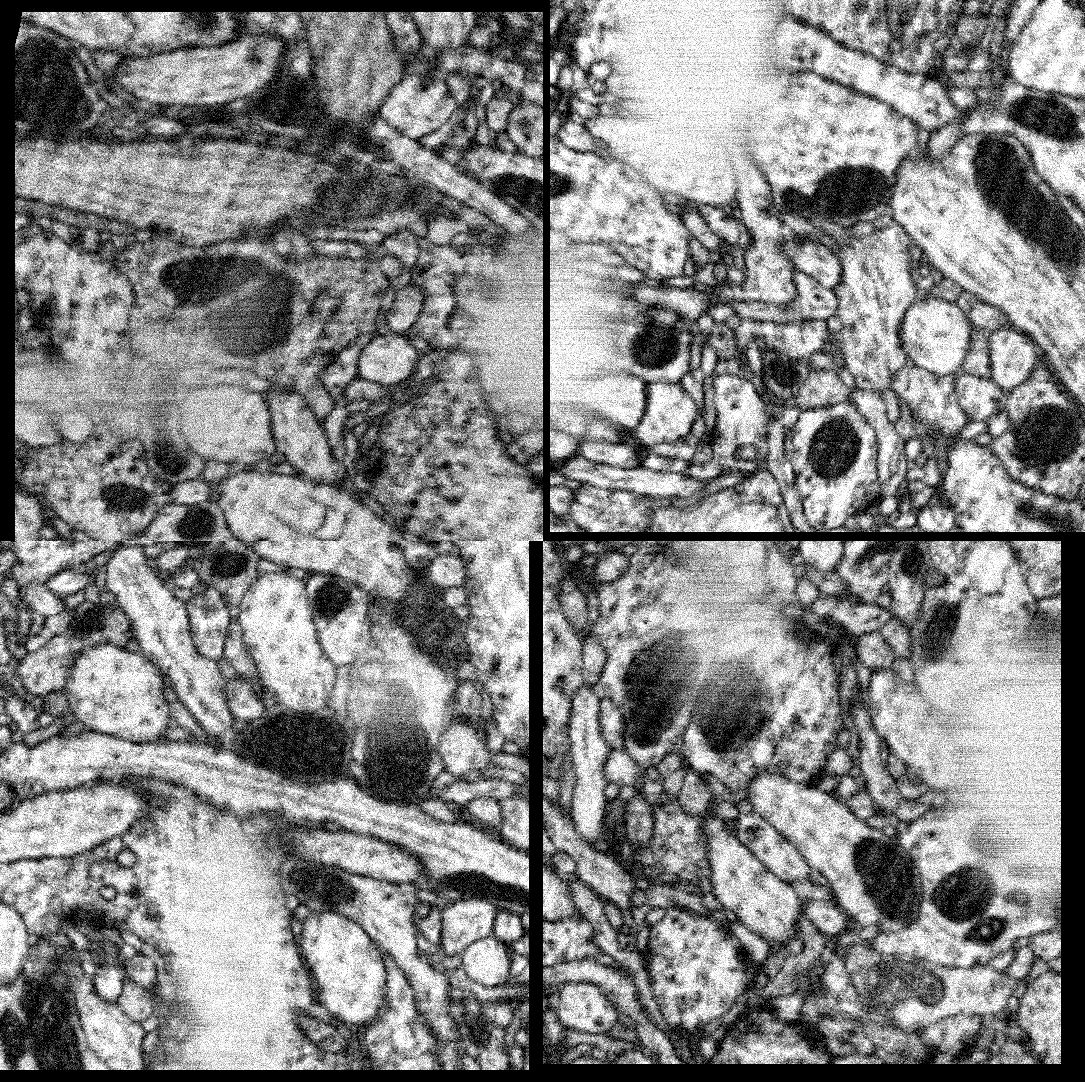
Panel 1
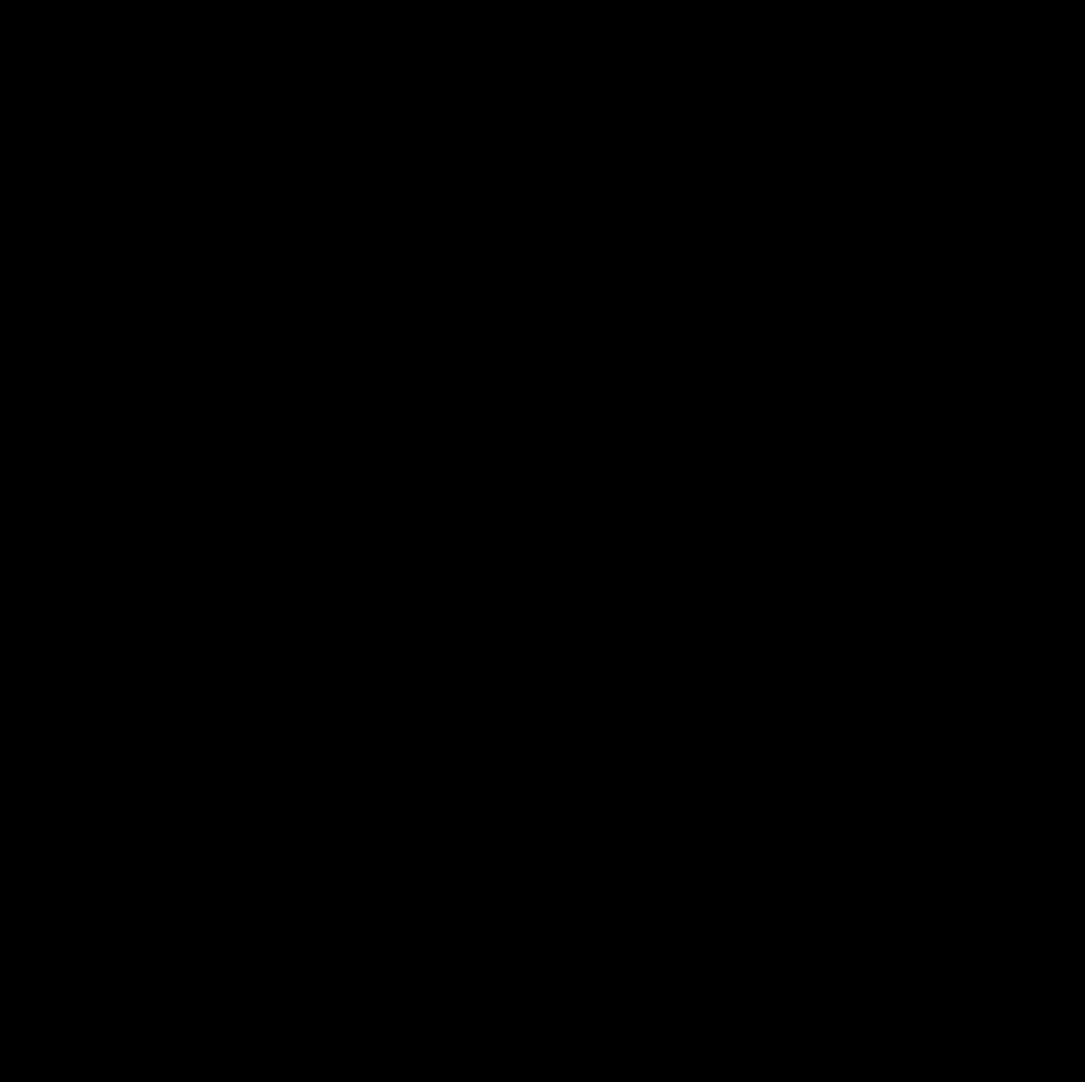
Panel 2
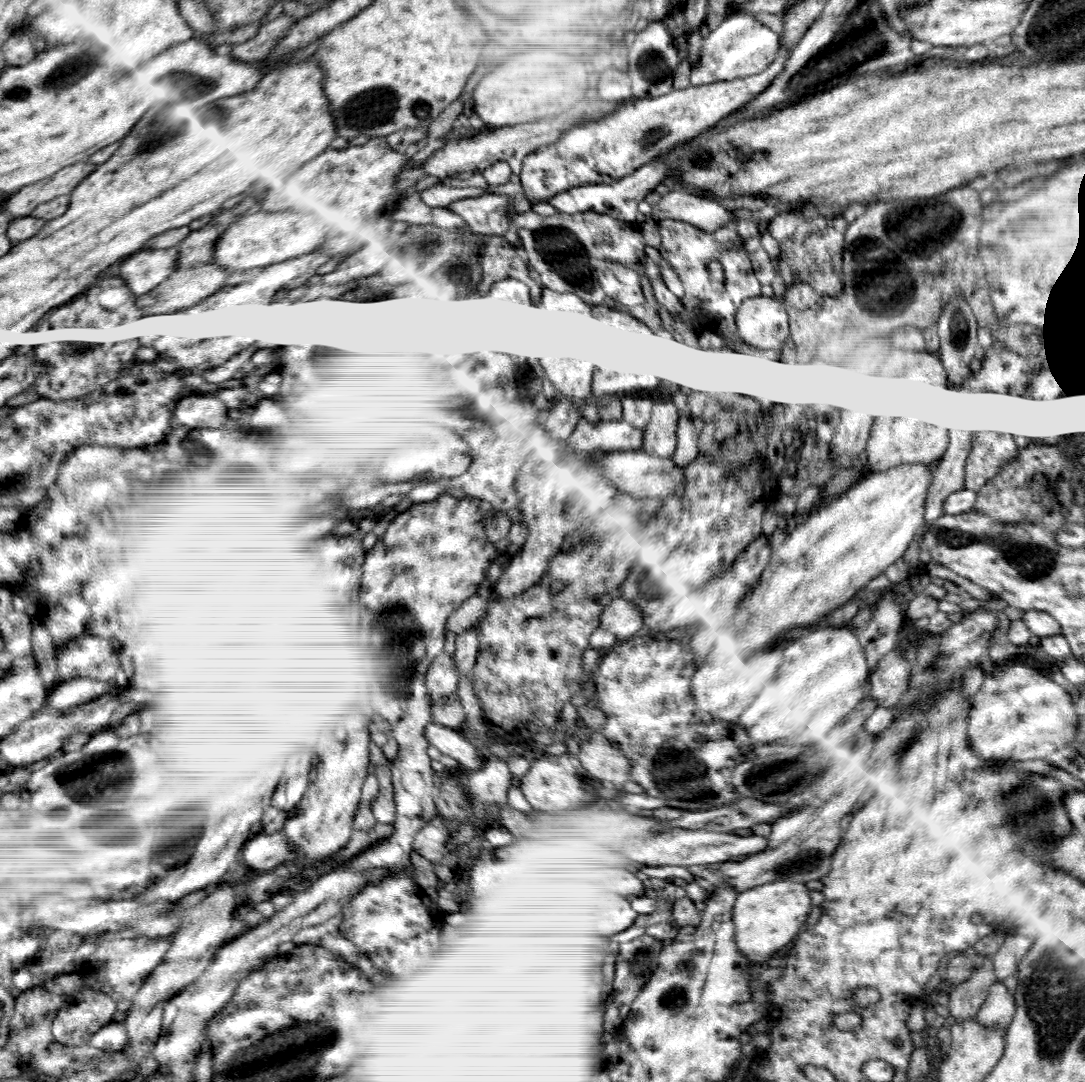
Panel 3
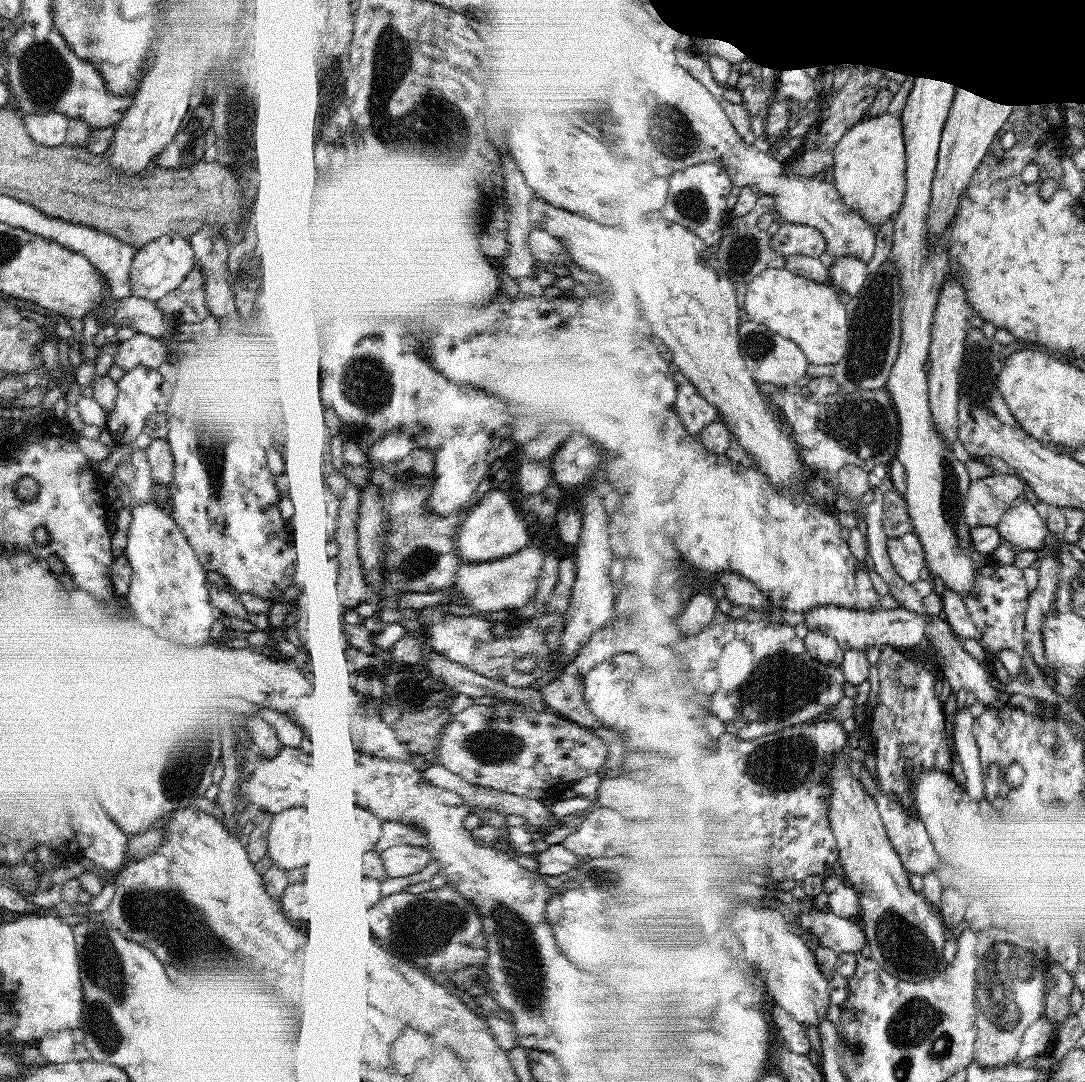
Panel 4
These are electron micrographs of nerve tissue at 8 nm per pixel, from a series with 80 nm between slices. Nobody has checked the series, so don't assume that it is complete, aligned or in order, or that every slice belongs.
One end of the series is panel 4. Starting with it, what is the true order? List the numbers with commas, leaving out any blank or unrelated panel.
4, 1, 3

